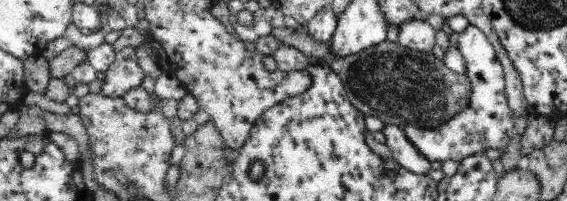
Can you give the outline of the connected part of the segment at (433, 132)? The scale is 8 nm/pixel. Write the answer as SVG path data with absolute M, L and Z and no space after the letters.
M470 25L459 33L456 48L465 60L465 75L471 86L469 103L435 129L421 129L412 125L404 129L411 144L429 162L461 162L489 149L504 149L517 136L514 130L516 115L508 105L504 91L504 69L493 44L481 29Z

